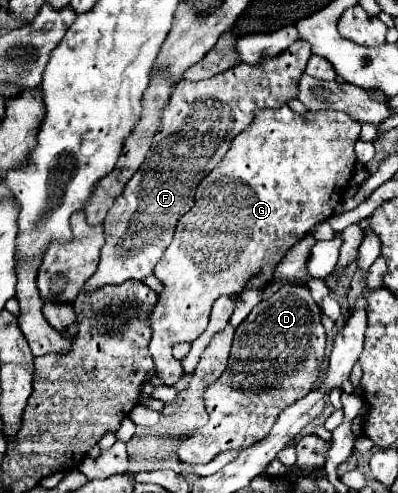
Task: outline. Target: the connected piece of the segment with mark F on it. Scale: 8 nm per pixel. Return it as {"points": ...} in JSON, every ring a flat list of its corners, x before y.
{"points":[[298,40,292,44,286,52,278,56,268,56,260,64,238,64,232,66,216,76,188,82,180,80,172,96,162,110,162,120,158,126,158,132,154,134,152,148,142,164,142,168,128,180,122,194,116,198,114,206,110,208,106,220,104,220,104,236,106,244,100,250,100,264,98,270,84,282,86,292,94,292,106,284,122,284,130,278,142,280,146,276,154,274,154,264,162,258,162,252,170,246,170,240,174,236,174,228,178,220,192,208,194,204,194,192,200,184,200,180,224,158,224,152,228,152,230,142,234,136,238,136,242,130,246,130,260,108,280,108,290,98,296,98,298,92,298,80,306,68,308,58,312,56,310,44,304,40]]}

